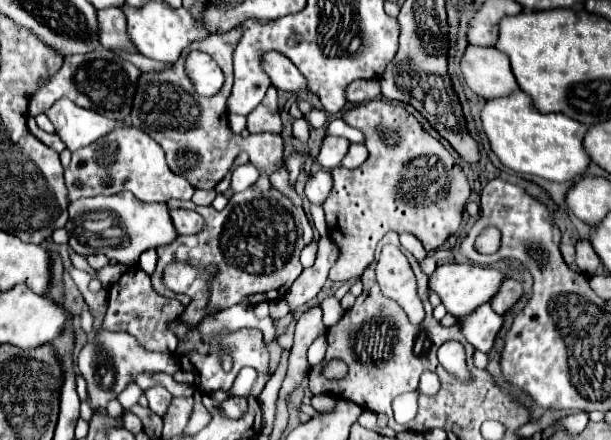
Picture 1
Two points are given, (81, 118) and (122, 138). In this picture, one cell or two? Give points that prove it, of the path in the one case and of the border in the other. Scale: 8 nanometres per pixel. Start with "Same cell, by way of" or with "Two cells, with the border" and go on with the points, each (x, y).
Two cells, with the border (72, 152), (88, 147), (101, 137), (123, 128), (127, 123)

